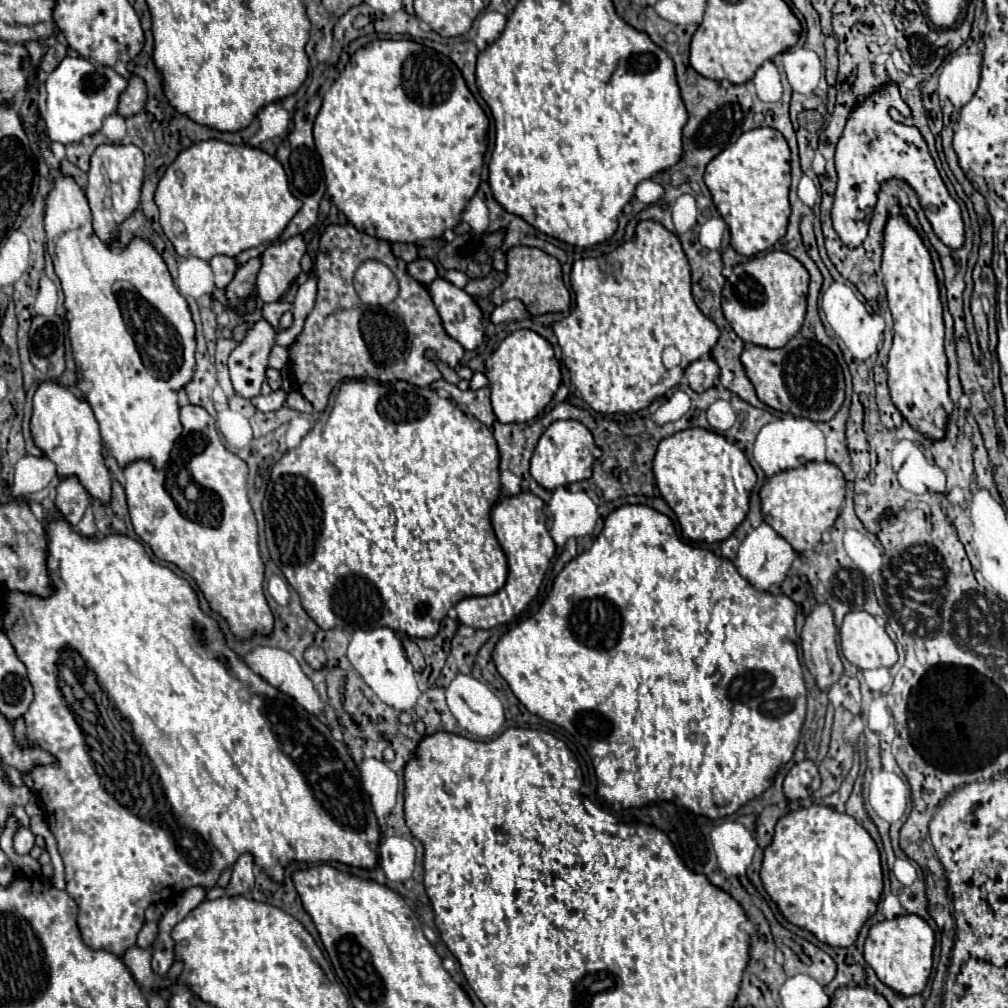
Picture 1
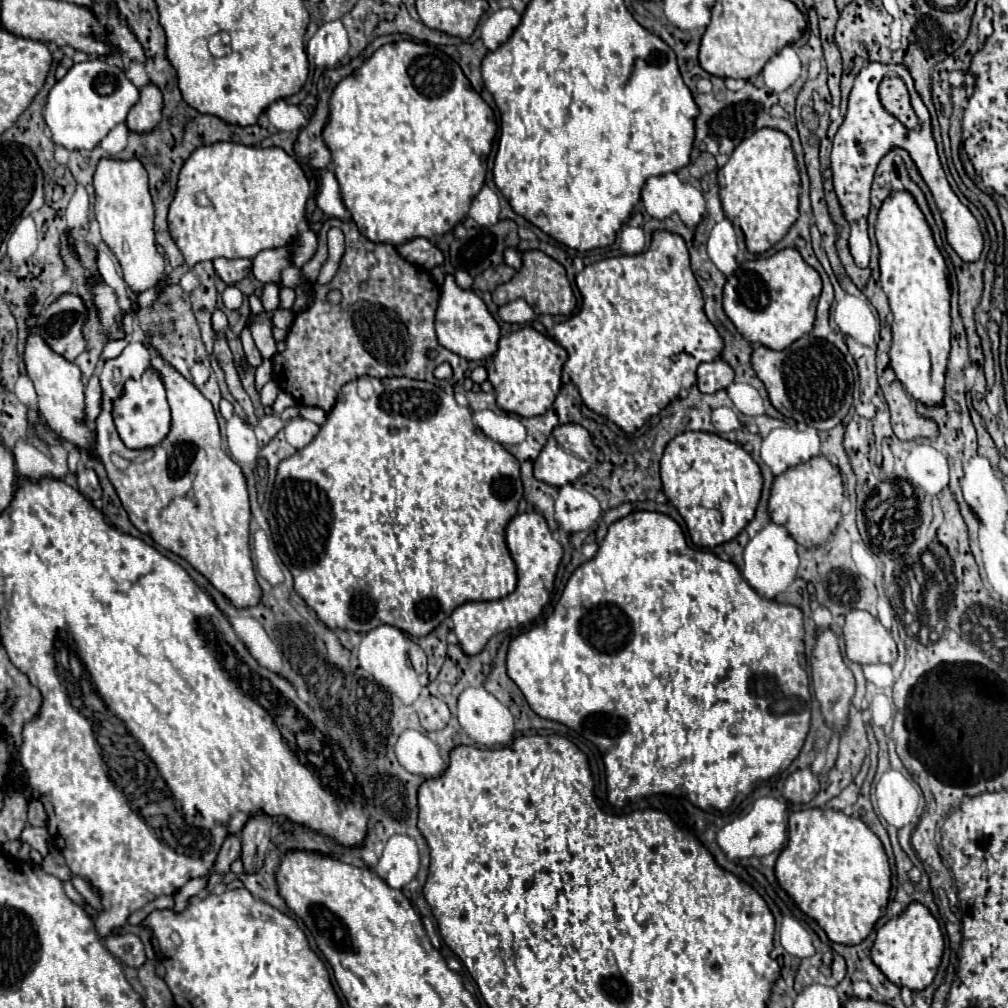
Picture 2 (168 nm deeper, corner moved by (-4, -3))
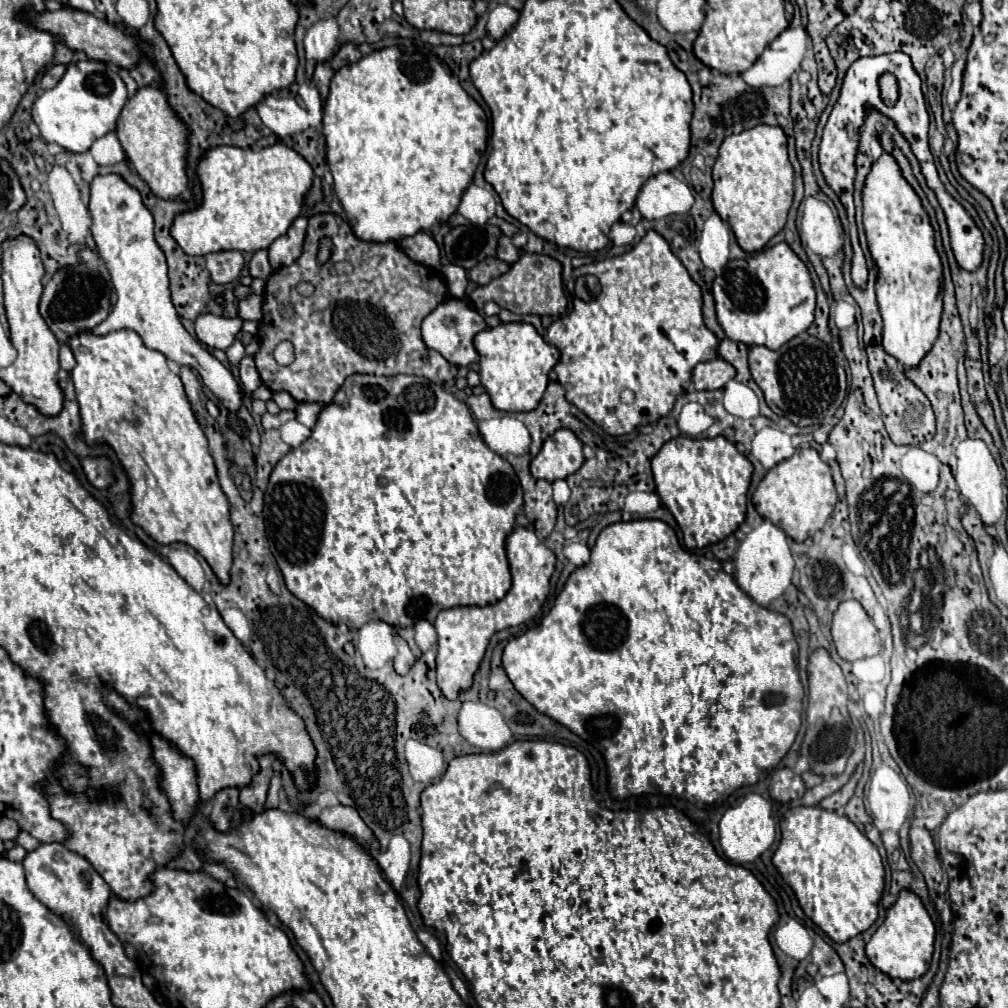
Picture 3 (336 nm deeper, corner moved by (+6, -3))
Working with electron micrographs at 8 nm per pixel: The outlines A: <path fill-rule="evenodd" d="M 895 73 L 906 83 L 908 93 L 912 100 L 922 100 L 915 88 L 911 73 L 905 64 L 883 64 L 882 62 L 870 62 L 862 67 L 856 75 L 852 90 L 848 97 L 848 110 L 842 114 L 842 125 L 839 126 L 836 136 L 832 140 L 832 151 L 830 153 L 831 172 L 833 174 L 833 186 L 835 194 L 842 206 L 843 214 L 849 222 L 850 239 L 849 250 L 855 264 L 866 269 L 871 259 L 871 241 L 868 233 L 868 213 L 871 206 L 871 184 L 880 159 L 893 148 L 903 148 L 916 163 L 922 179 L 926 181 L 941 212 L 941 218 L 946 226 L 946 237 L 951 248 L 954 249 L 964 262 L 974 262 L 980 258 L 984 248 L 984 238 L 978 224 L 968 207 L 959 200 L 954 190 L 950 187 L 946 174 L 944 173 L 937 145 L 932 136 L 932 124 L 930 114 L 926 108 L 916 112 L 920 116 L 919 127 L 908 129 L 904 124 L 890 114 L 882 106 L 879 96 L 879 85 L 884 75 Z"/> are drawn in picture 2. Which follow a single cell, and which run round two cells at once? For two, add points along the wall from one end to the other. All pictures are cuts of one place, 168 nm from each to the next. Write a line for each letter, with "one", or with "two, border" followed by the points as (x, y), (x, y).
A: one

